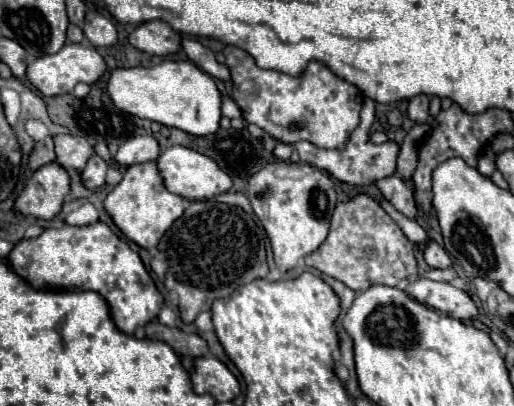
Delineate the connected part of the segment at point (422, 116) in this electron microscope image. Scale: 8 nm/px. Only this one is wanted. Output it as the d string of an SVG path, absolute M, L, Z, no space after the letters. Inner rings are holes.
M415 96L409 100L409 108L407 108L407 116L413 122L425 122L429 118L429 98L427 96Z

